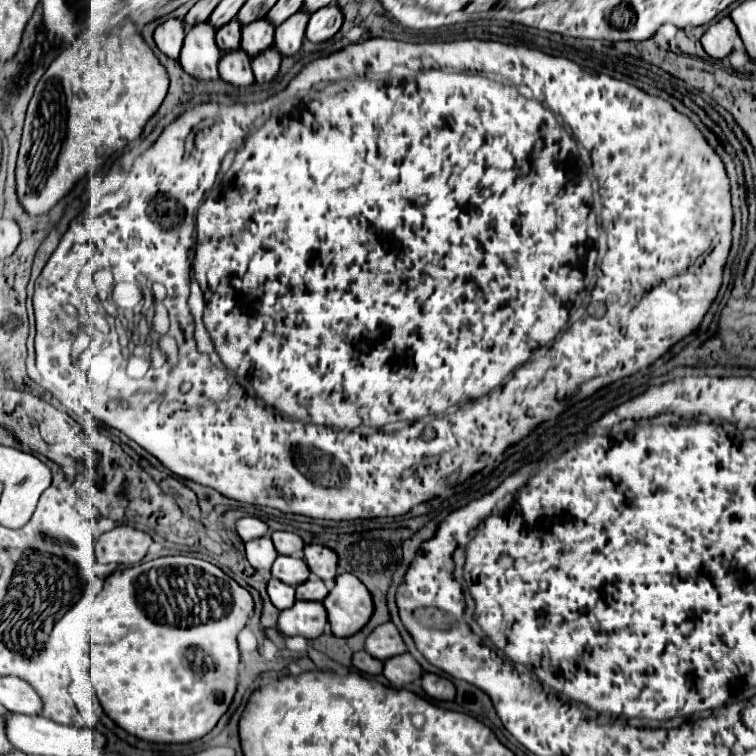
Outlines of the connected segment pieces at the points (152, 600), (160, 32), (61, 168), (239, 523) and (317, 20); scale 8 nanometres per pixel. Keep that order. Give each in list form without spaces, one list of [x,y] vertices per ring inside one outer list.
[[[164,556],[156,558],[150,562],[142,562],[134,568],[122,568],[116,570],[112,576],[106,578],[102,592],[96,596],[96,608],[94,608],[94,618],[92,618],[92,684],[98,694],[98,700],[108,714],[110,720],[114,720],[120,728],[124,728],[128,734],[146,740],[146,742],[156,742],[156,744],[186,744],[192,740],[204,738],[216,724],[218,720],[226,714],[226,710],[232,704],[232,698],[236,694],[238,686],[238,662],[240,662],[240,652],[236,644],[238,632],[244,628],[250,612],[252,612],[252,596],[248,590],[240,588],[230,576],[226,576],[218,566],[194,558],[194,556]]]
[[[166,20],[164,24],[160,24],[154,32],[154,42],[158,46],[158,50],[172,58],[172,60],[178,60],[178,54],[180,54],[180,48],[182,48],[182,40],[186,36],[186,30],[184,30],[184,22],[182,20]]]
[[[124,20],[114,30],[104,30],[102,34],[94,34],[92,30],[82,32],[40,78],[26,112],[16,162],[16,196],[24,212],[32,216],[50,212],[84,176],[102,170],[114,152],[124,150],[142,134],[146,122],[160,108],[166,92],[168,74],[132,22]]]
[[[244,516],[244,518],[236,520],[236,532],[244,542],[248,542],[252,538],[260,538],[260,536],[268,534],[268,526],[254,516]]]
[[[326,6],[310,16],[306,26],[306,38],[312,44],[322,44],[330,40],[342,26],[342,12],[338,6]]]

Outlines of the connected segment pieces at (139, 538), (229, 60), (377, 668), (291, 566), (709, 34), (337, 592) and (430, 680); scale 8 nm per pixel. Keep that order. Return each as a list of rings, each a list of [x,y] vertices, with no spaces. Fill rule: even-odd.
[[[116,526],[110,532],[104,532],[96,542],[96,560],[100,564],[138,564],[148,548],[152,538],[146,532],[140,532],[130,526]]]
[[[242,48],[232,50],[220,58],[220,78],[232,86],[250,86],[254,84],[254,74],[250,60]]]
[[[356,652],[352,656],[352,666],[356,666],[364,674],[380,674],[382,672],[382,662],[372,658],[368,652]]]
[[[278,556],[272,564],[272,576],[282,580],[288,586],[298,586],[308,580],[310,570],[302,558],[294,556]]]
[[[726,16],[726,18],[718,20],[716,24],[708,26],[708,30],[700,38],[700,44],[708,56],[724,58],[732,52],[732,42],[730,42],[732,34],[736,34],[736,26],[730,20],[730,16]]]
[[[338,574],[334,588],[322,600],[334,636],[356,634],[372,616],[374,604],[366,586],[354,574]]]
[[[422,674],[422,688],[430,698],[436,698],[436,700],[452,700],[456,694],[456,688],[452,692],[452,682],[436,674]]]

